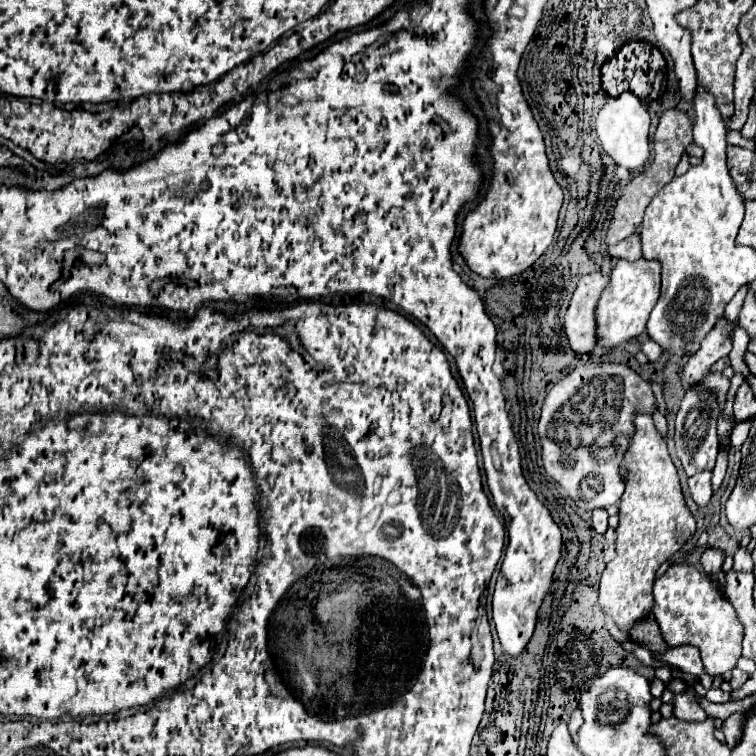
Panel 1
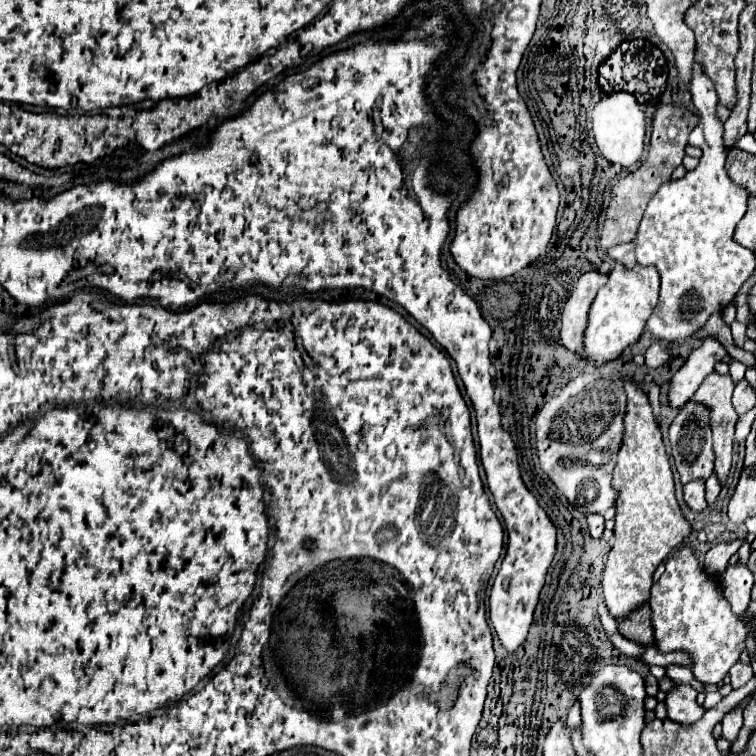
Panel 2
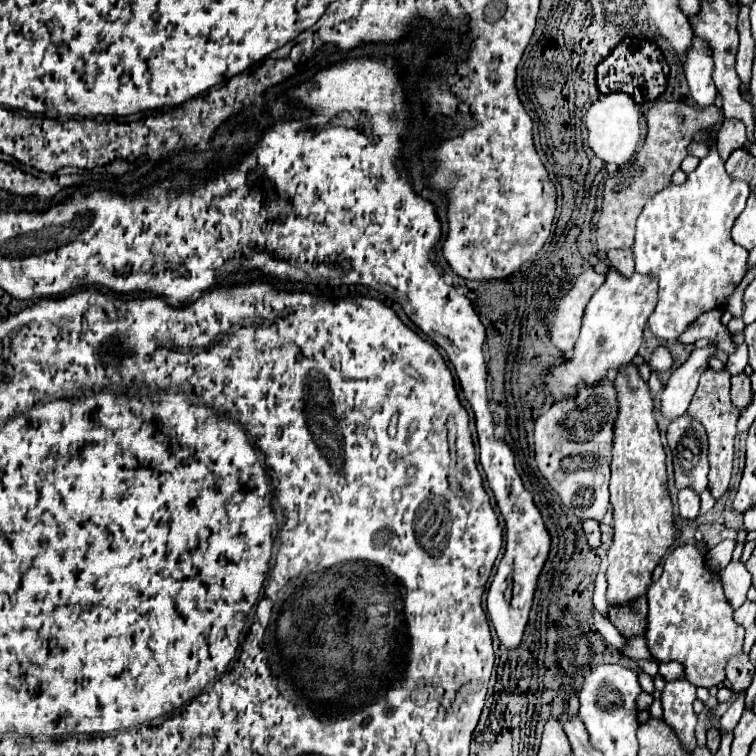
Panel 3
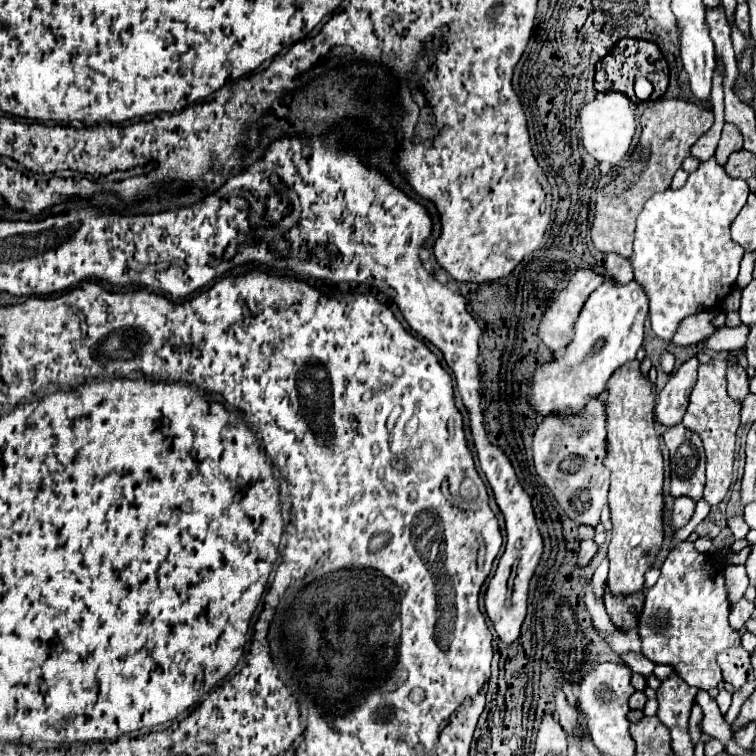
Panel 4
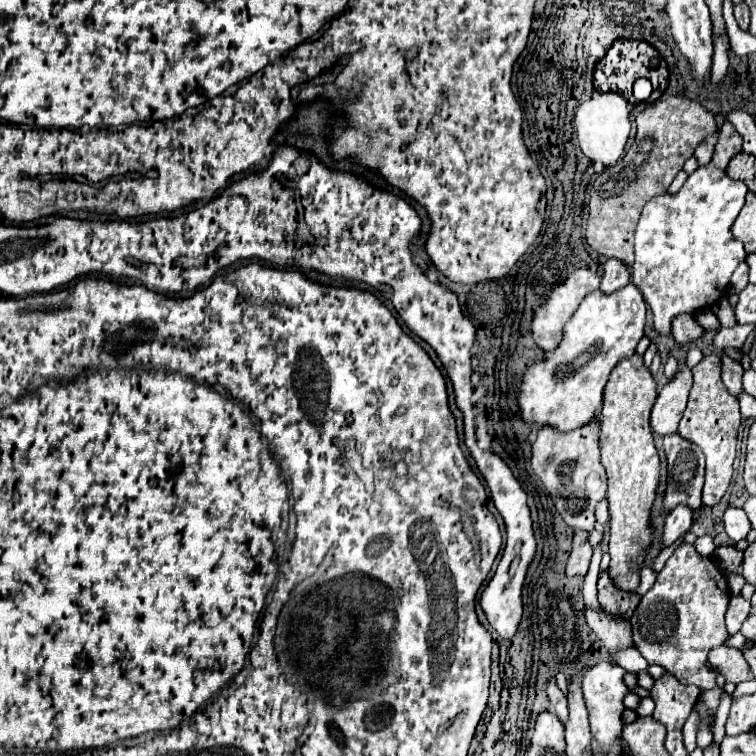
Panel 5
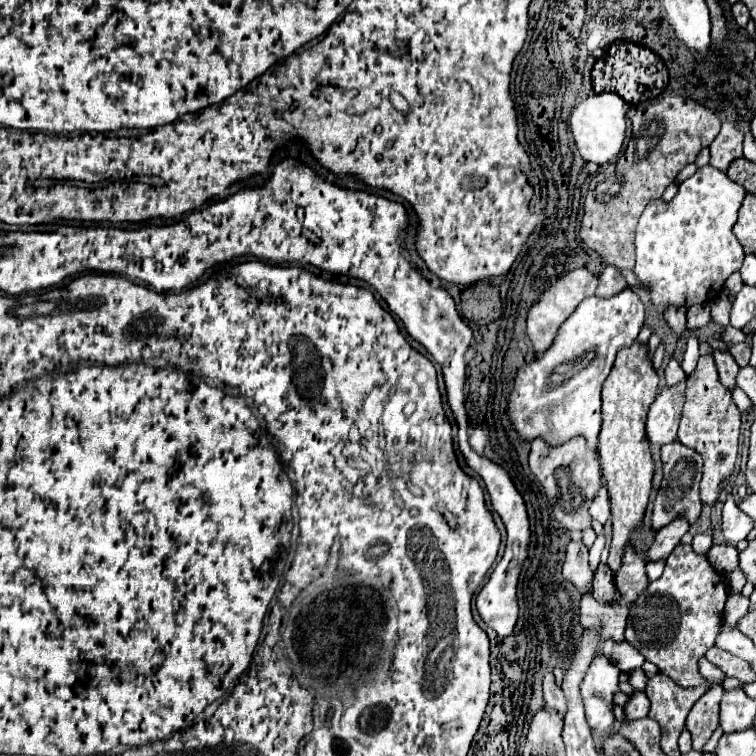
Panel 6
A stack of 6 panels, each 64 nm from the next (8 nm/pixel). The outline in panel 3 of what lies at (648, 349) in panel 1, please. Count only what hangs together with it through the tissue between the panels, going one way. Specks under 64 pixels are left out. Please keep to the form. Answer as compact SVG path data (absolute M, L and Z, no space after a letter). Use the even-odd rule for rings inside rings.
M658 346L654 352L652 352L652 356L650 356L650 360L648 360L648 366L652 368L652 370L668 370L670 366L672 366L672 356L670 356L670 352L666 350L666 346Z

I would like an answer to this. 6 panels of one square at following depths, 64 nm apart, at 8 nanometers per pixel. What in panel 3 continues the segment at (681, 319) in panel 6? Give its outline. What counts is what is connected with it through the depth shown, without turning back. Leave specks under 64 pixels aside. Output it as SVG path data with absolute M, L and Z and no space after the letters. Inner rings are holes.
M712 310L706 316L700 316L700 320L692 328L688 328L688 332L684 332L684 336L680 336L678 340L684 344L694 344L700 338L708 338L726 354L734 354L736 344L732 340L730 330L720 322L720 316L722 316L720 310Z

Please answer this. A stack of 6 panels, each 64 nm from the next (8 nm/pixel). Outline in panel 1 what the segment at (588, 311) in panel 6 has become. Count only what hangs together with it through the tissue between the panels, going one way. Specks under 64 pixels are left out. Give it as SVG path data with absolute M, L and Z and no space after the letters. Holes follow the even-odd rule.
M646 258L634 262L618 260L618 264L610 274L610 284L604 288L596 306L596 320L602 348L614 348L618 344L624 344L646 330L650 310L654 308L660 296L660 268L662 264L658 260L646 260Z

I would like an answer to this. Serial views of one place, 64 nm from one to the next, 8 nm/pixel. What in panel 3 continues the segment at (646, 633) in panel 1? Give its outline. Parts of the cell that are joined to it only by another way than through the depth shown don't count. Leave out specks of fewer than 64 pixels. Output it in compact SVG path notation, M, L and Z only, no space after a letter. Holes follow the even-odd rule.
M638 598L638 602L632 602L622 608L612 608L610 606L610 622L620 630L624 638L632 636L644 636L646 634L646 614L648 602L646 598Z

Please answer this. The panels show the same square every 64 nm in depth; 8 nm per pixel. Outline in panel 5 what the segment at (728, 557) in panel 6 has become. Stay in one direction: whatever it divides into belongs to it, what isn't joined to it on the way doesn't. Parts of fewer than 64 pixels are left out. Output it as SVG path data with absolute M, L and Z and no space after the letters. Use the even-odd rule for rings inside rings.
M720 546L714 550L714 558L720 562L720 568L724 572L736 570L743 562L742 550L736 550L734 546Z

